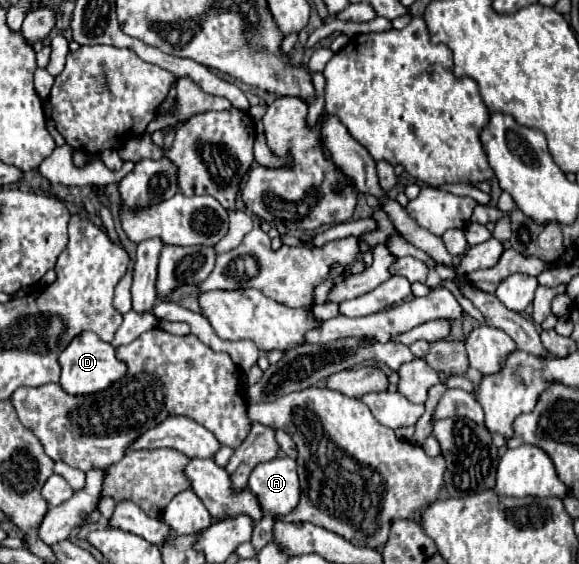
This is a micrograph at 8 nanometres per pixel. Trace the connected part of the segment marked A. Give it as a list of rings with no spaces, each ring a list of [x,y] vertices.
[[[276,457],[256,465],[248,479],[248,489],[256,495],[260,509],[270,515],[288,515],[300,499],[296,463],[290,457]]]

